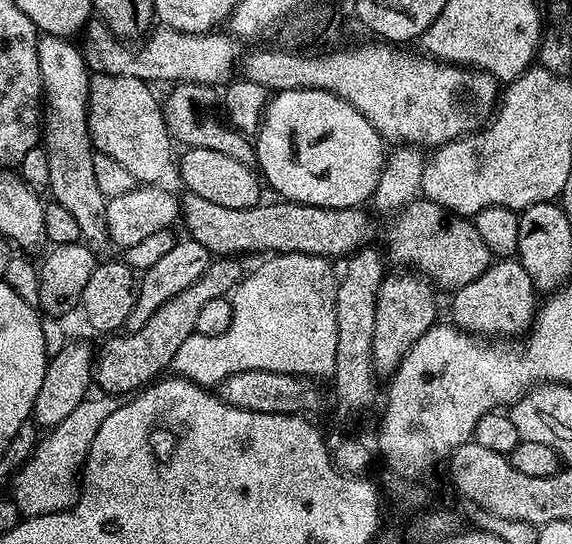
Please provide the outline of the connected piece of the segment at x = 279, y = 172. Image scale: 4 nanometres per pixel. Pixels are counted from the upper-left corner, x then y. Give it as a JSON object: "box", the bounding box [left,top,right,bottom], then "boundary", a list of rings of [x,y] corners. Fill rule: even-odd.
{"box":[254,90,386,210],"boundary":[[[277,90],[269,97],[264,107],[264,117],[260,120],[260,129],[254,135],[254,143],[256,150],[256,163],[259,173],[262,175],[263,181],[273,190],[273,195],[279,196],[281,199],[289,202],[301,202],[302,204],[310,204],[318,208],[334,208],[335,210],[350,210],[360,208],[371,199],[376,185],[380,179],[380,173],[384,167],[386,157],[386,143],[381,138],[380,133],[373,128],[370,120],[366,120],[366,116],[362,116],[362,112],[358,112],[358,108],[354,108],[344,98],[334,96],[325,90]]]}

